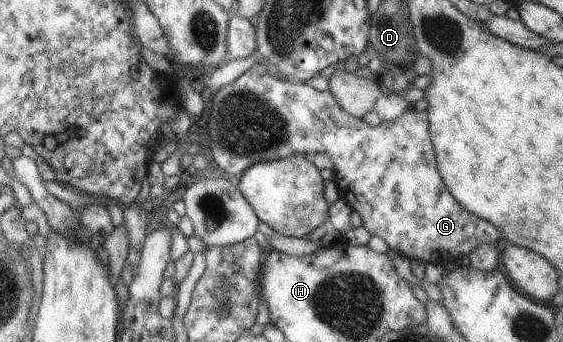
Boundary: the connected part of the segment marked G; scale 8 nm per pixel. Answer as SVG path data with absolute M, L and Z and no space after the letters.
M255 63L250 69L244 71L238 79L222 85L220 89L211 94L210 109L206 116L203 116L202 123L206 126L206 131L210 144L210 155L214 160L214 164L224 171L227 176L239 177L245 169L248 169L250 165L254 163L260 163L260 161L276 161L276 159L284 159L284 157L290 157L290 155L296 155L296 153L302 153L302 155L308 155L309 153L326 153L332 161L332 171L335 176L335 184L339 195L343 198L343 201L359 214L362 220L362 226L370 236L378 236L388 246L390 250L398 253L401 256L408 258L409 260L417 260L421 263L430 263L434 265L446 265L448 262L459 261L461 257L470 255L471 249L478 247L478 243L486 243L486 245L495 245L496 241L500 238L498 231L494 225L490 225L486 221L479 219L476 215L470 214L465 211L453 198L448 189L444 186L438 171L436 170L435 156L432 143L430 142L430 133L428 132L428 113L426 111L412 111L412 109L405 110L400 113L393 121L381 121L376 127L370 127L362 119L357 119L352 115L349 115L346 111L340 108L340 105L336 102L336 99L329 93L329 91L316 91L307 82L292 82L276 79L272 77L268 71L260 64Z

